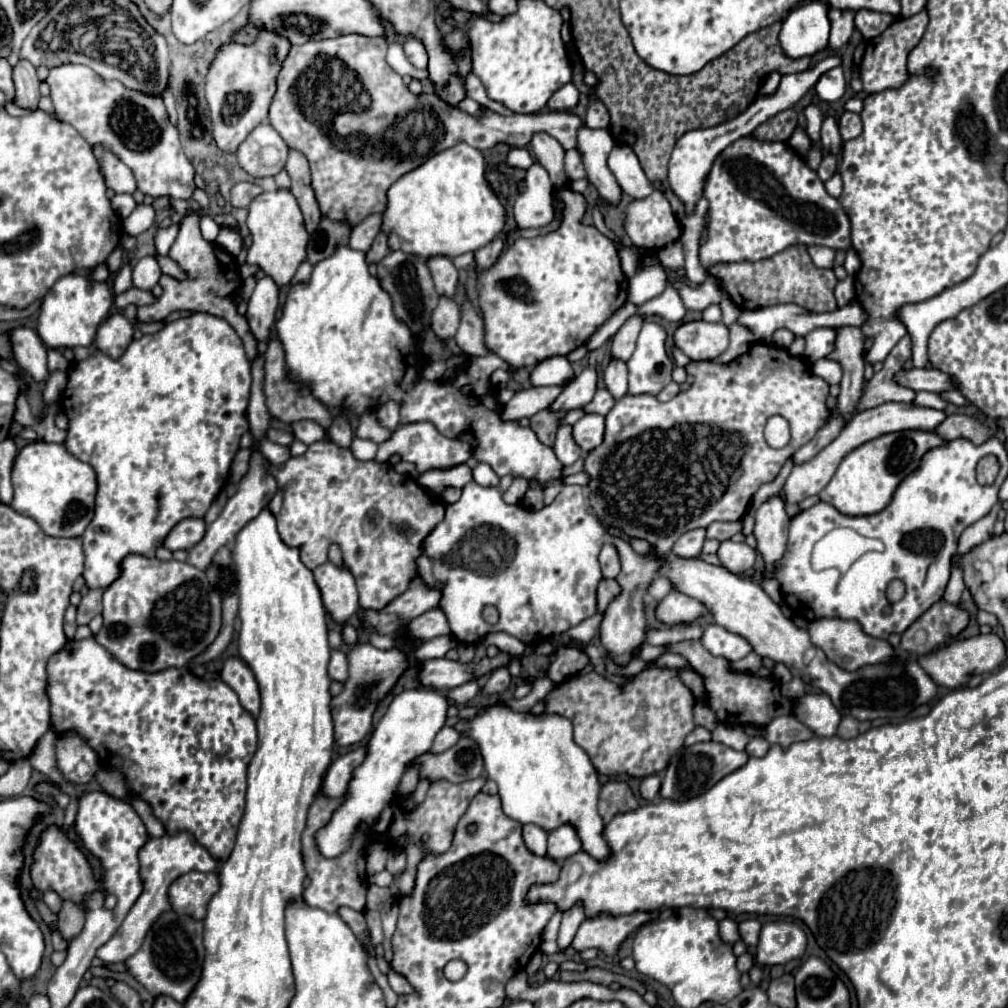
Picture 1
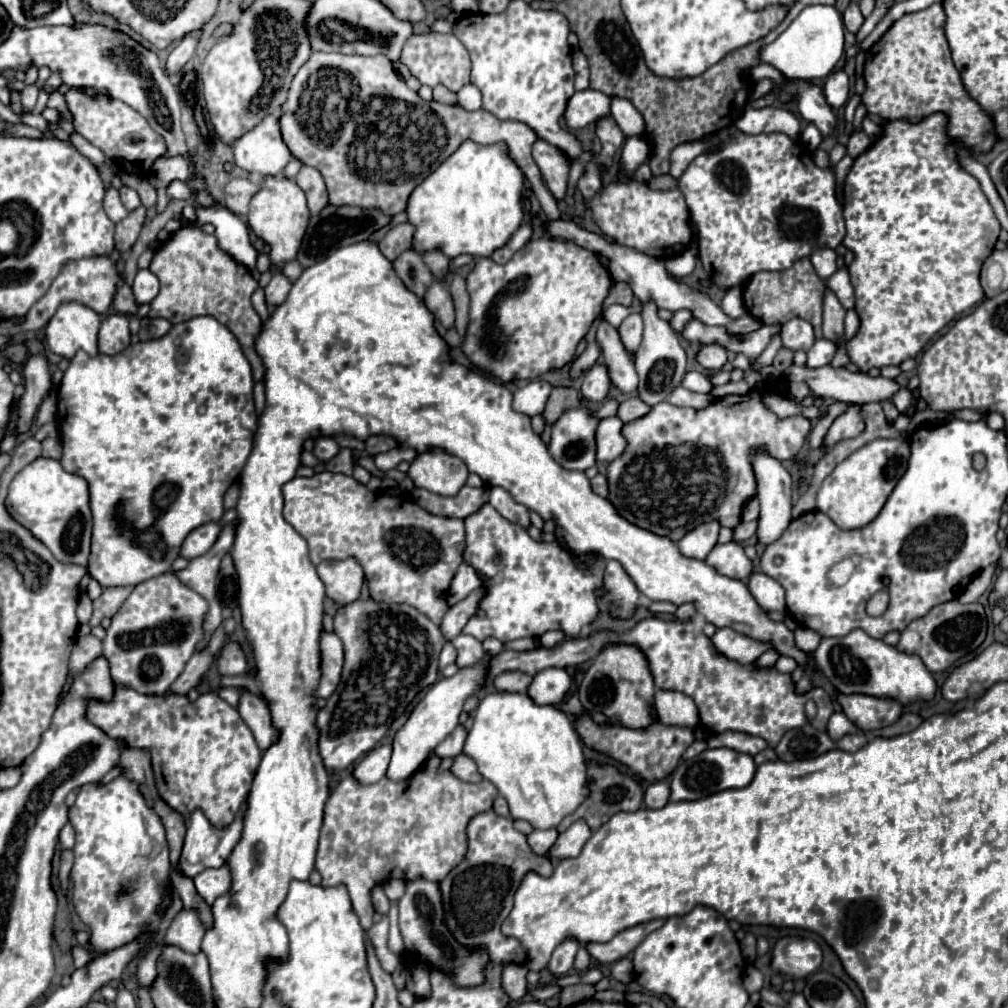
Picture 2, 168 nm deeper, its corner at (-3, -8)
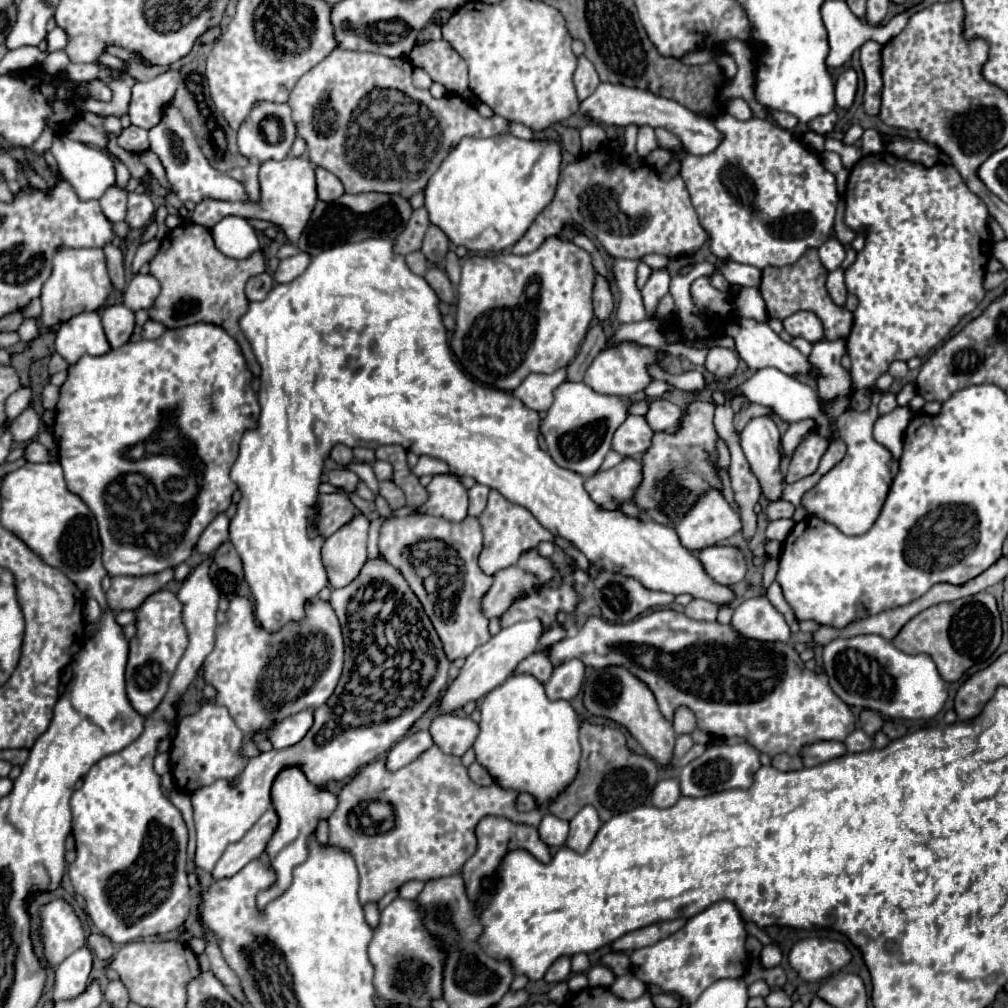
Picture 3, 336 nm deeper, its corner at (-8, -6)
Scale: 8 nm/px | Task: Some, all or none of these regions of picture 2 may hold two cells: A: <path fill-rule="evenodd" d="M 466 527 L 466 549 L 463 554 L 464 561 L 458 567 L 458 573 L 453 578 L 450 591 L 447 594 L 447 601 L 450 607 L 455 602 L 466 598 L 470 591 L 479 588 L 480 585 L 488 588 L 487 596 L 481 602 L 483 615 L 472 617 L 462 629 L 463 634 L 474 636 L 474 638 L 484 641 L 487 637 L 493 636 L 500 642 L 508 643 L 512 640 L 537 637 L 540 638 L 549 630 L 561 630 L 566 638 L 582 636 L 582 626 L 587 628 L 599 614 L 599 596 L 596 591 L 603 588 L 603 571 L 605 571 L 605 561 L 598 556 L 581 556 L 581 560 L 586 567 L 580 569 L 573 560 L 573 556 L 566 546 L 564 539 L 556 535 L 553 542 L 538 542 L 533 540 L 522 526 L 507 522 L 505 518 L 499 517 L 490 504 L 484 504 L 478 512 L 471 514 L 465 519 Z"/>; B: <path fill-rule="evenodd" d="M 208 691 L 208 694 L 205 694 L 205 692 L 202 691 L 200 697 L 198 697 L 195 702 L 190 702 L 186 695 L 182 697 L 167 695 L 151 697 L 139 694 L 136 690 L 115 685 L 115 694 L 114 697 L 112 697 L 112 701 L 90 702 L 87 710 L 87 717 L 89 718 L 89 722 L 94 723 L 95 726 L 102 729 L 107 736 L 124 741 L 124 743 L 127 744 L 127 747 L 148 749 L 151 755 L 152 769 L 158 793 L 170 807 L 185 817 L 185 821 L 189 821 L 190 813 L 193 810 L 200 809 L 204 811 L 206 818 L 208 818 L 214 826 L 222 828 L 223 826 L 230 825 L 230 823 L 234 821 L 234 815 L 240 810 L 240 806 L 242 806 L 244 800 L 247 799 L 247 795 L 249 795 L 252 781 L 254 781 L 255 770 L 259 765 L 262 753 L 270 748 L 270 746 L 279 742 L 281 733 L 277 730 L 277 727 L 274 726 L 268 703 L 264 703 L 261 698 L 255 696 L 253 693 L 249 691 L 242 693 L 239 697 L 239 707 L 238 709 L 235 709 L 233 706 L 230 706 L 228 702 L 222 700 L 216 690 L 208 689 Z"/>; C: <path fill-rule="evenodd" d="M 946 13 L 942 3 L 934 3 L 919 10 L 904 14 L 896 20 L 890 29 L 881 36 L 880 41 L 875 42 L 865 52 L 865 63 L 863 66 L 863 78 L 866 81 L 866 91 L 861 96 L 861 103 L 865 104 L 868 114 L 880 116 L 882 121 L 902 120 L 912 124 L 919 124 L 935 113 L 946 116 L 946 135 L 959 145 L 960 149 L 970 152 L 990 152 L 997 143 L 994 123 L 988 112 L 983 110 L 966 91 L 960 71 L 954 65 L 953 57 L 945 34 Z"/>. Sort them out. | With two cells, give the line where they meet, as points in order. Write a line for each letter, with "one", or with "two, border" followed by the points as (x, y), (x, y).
A: two, border (464, 561), (470, 562), (475, 567), (483, 584)
B: two, border (237, 709), (250, 731), (261, 753)
C: one

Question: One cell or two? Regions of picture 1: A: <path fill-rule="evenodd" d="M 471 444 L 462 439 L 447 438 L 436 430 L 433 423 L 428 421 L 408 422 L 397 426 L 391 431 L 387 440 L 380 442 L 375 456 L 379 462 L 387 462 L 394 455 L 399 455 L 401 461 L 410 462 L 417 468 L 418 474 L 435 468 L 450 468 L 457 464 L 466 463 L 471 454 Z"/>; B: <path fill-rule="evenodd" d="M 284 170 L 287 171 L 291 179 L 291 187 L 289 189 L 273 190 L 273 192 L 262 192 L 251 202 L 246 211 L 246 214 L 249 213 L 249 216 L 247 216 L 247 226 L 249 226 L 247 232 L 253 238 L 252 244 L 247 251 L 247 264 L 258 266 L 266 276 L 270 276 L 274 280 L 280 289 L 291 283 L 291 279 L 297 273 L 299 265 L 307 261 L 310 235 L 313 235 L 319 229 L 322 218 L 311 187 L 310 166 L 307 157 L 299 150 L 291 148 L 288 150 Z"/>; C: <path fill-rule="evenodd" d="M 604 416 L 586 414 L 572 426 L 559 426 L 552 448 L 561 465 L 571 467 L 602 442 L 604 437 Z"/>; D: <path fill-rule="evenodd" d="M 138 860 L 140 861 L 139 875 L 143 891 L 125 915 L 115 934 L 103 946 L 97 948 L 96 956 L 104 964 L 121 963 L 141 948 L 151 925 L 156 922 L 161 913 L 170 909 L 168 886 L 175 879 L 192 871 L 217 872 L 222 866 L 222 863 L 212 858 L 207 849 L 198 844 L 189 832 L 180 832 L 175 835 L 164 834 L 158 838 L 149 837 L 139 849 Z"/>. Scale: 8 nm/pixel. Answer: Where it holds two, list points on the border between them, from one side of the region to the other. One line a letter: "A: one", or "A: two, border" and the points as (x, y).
A: one
B: two, border (287, 189), (298, 204), (303, 223), (310, 234)
C: two, border (572, 426), (571, 437), (584, 454)
D: one

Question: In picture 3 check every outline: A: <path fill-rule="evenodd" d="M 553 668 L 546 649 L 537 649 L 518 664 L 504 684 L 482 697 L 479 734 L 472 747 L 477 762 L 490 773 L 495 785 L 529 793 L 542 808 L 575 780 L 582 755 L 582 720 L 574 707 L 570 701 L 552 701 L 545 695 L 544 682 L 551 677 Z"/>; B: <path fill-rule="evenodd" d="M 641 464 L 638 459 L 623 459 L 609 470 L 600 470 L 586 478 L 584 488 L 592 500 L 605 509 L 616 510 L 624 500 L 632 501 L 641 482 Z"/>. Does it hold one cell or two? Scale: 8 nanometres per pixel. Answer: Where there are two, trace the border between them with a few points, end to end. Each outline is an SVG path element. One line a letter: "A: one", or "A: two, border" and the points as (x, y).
A: two, border (514, 675), (529, 674), (543, 683)
B: one

